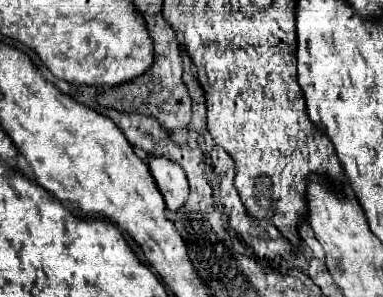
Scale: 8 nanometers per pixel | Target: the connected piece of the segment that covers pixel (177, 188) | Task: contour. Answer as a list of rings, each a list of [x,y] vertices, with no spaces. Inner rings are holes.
[[[149,157],[149,169],[159,191],[165,197],[167,209],[171,213],[177,213],[189,197],[189,183],[185,171],[181,169],[181,165],[165,157]]]

